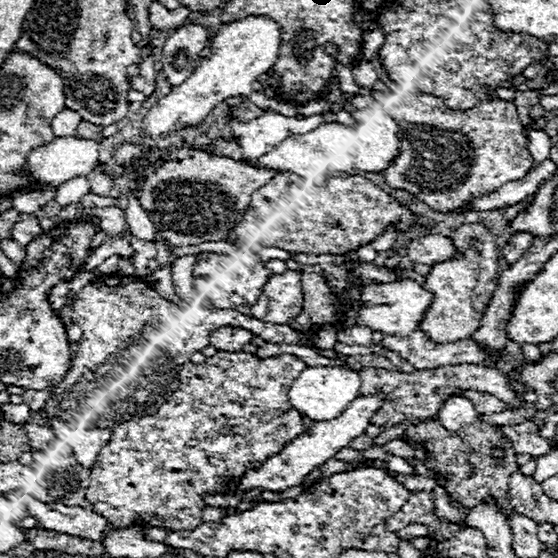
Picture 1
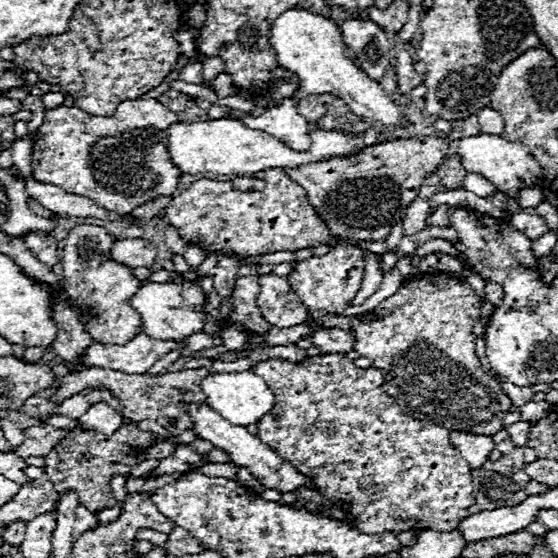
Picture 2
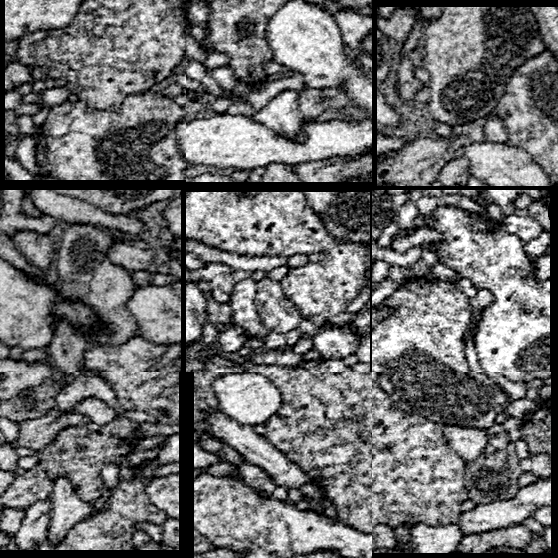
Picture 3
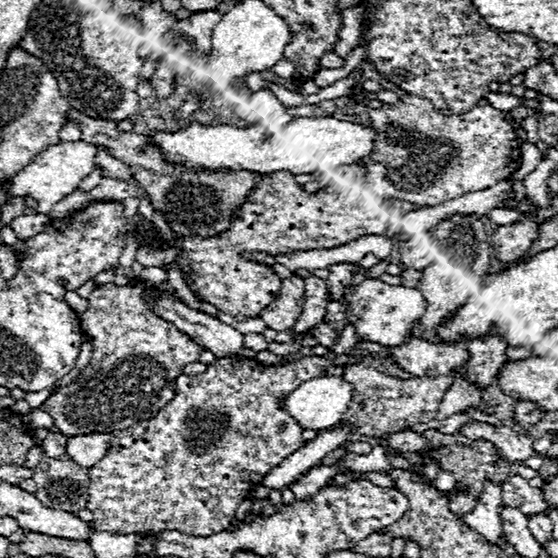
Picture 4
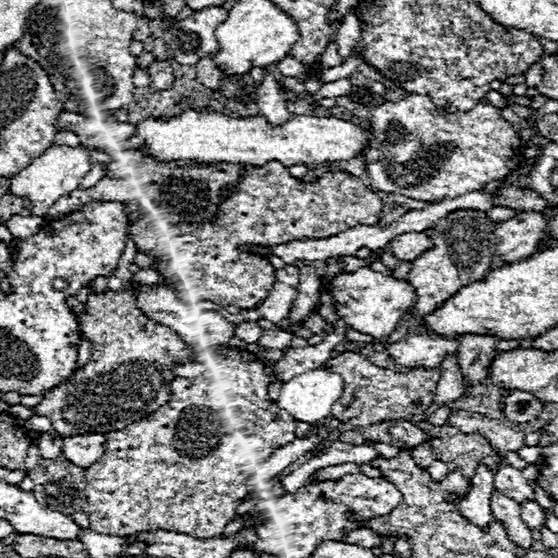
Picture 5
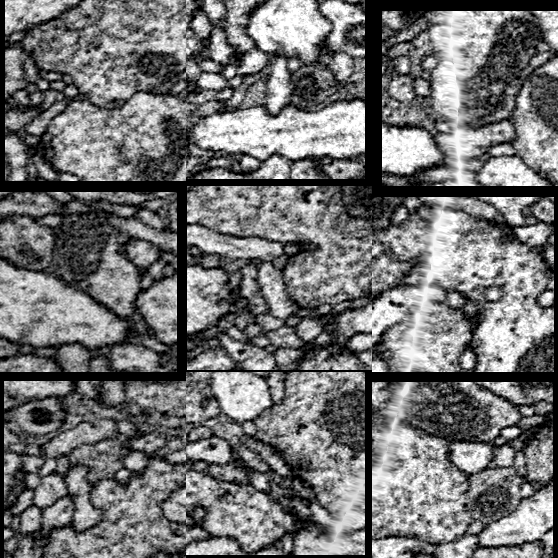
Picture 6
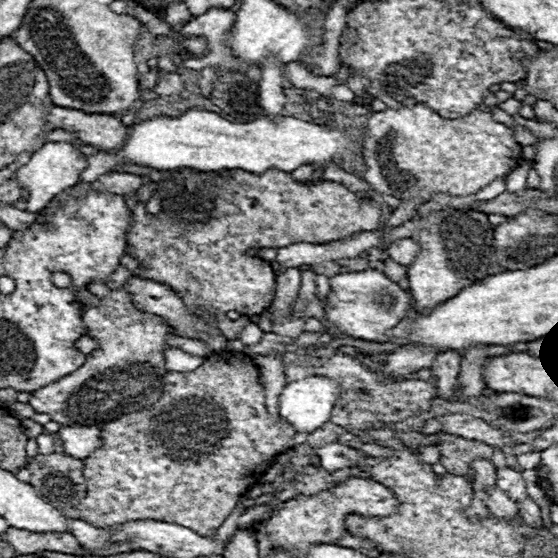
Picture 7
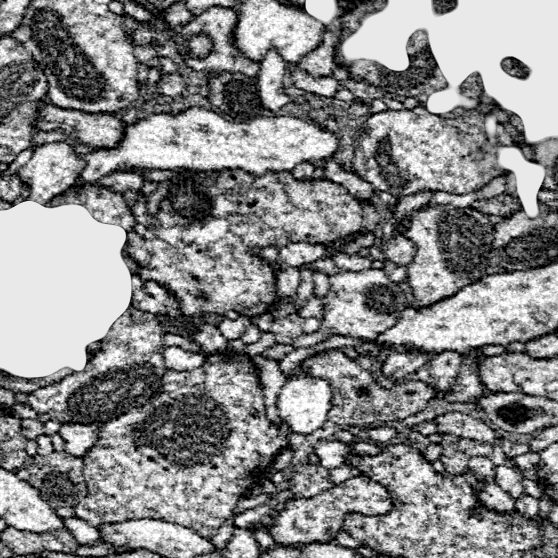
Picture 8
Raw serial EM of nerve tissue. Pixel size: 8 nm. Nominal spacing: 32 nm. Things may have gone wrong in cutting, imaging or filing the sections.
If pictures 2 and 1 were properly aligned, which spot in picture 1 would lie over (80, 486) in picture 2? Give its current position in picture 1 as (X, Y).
(480, 482)

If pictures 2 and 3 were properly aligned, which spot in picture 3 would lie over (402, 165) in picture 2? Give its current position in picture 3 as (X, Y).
(406, 171)

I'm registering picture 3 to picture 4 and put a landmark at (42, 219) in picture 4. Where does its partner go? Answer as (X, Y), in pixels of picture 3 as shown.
(512, 219)

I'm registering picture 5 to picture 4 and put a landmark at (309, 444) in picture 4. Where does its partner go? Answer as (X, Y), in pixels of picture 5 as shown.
(302, 436)

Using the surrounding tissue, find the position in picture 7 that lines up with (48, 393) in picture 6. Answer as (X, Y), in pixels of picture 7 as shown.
(514, 389)

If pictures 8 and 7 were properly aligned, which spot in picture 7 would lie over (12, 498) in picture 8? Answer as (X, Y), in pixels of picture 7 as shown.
(12, 498)

